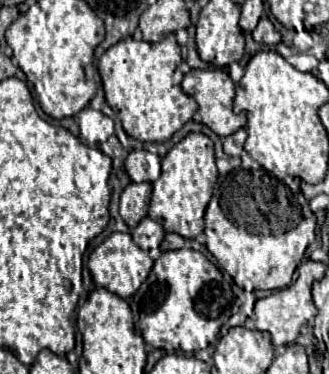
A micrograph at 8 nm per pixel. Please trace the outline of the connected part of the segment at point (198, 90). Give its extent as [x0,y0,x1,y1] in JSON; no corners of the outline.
[181,68,247,136]

